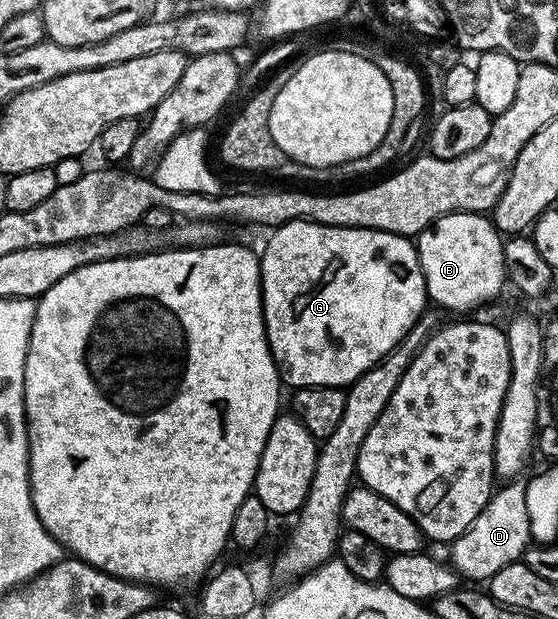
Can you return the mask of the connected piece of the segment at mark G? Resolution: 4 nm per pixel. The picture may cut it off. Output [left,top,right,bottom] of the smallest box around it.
[259,222,430,388]

